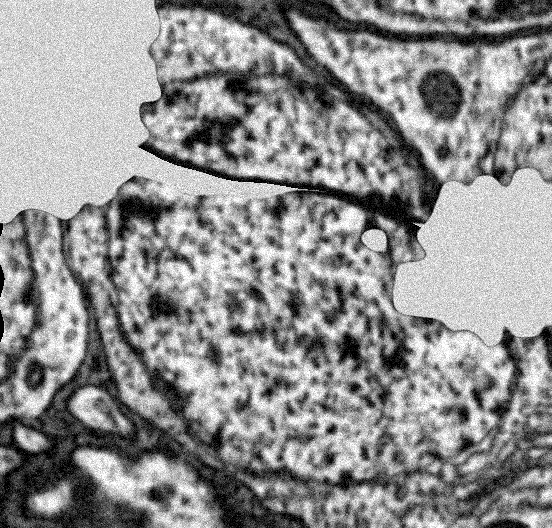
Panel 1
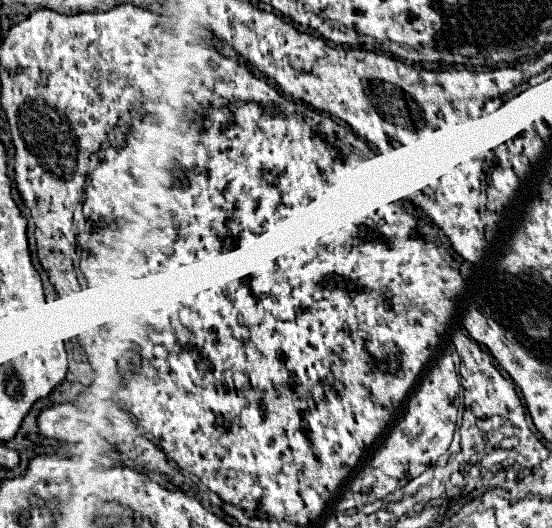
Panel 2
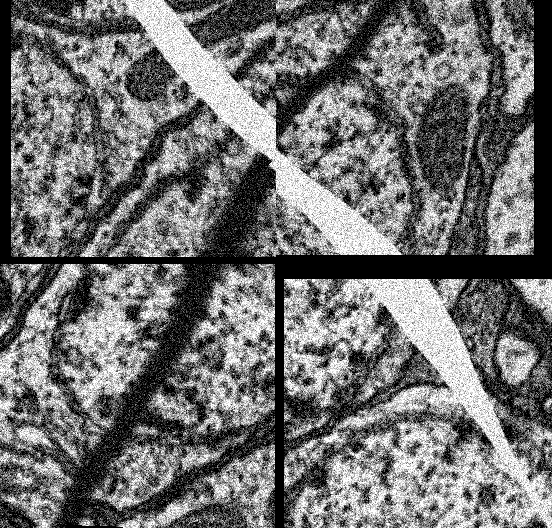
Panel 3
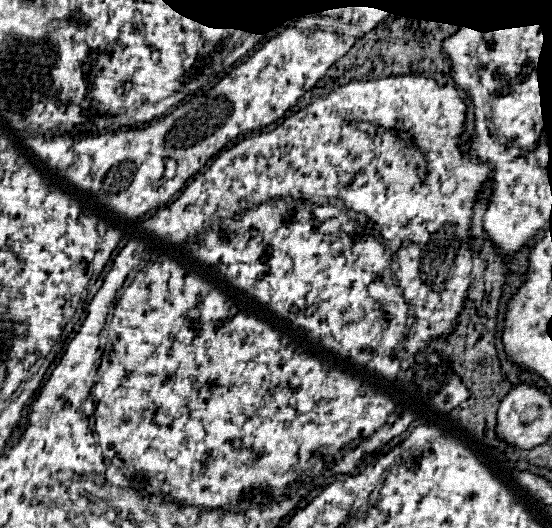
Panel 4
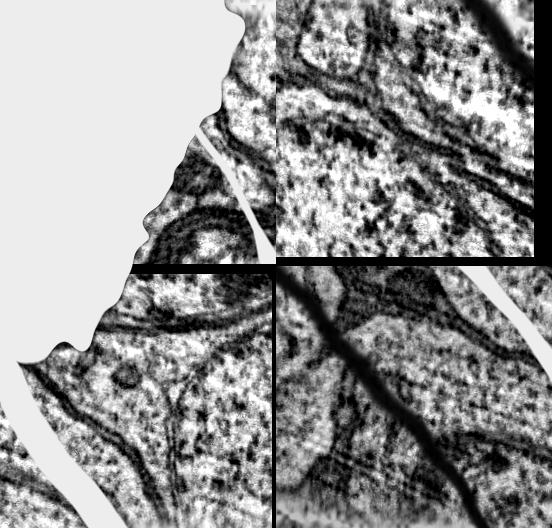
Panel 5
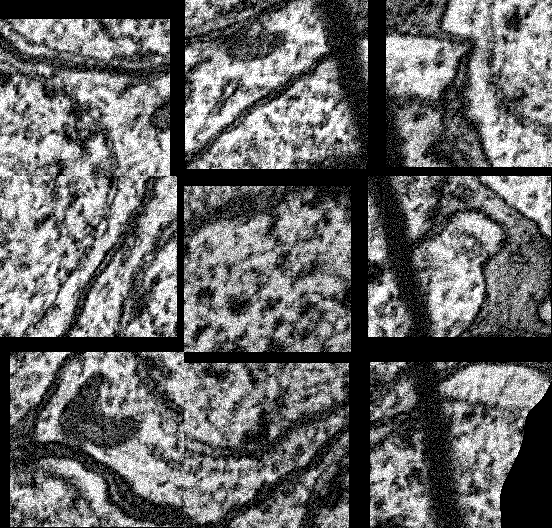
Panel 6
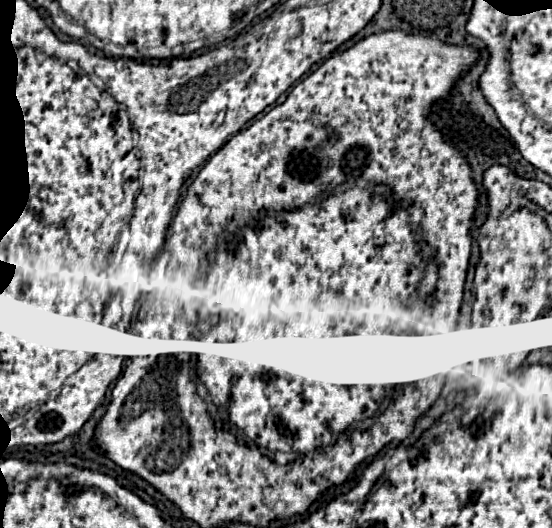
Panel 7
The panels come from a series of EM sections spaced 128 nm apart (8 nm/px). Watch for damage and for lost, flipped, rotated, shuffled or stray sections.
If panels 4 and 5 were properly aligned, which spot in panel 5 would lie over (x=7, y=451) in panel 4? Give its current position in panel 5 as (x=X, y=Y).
(x=244, y=141)

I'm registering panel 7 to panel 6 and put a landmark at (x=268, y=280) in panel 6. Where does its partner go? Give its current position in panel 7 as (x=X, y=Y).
(x=303, y=262)

